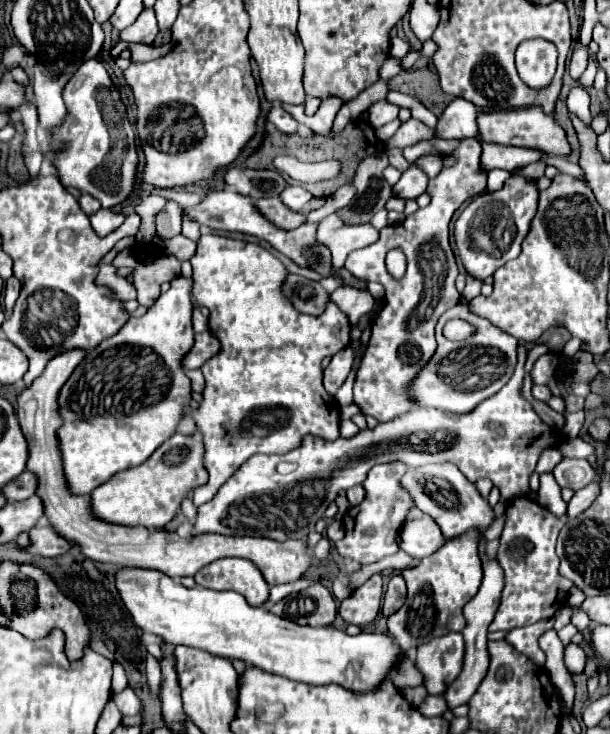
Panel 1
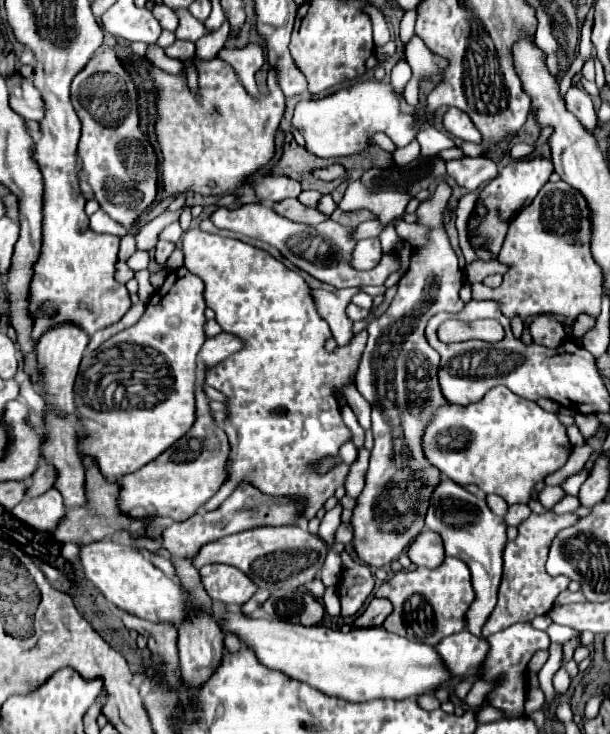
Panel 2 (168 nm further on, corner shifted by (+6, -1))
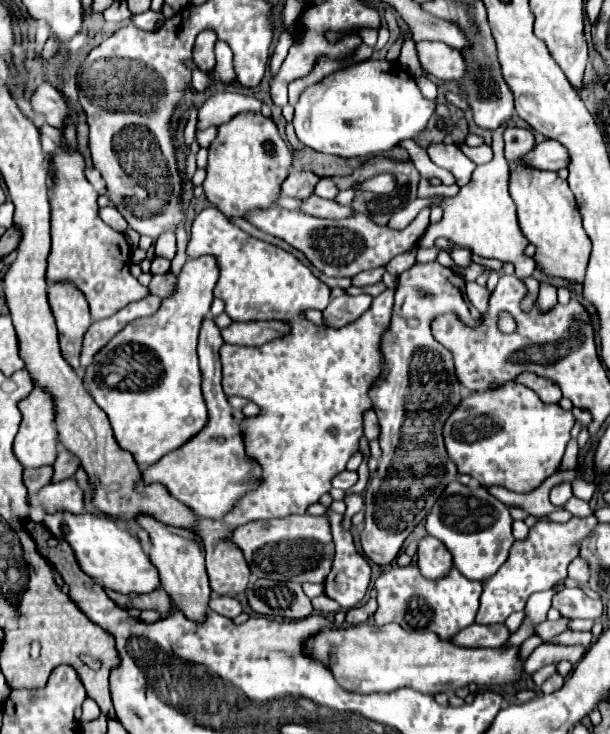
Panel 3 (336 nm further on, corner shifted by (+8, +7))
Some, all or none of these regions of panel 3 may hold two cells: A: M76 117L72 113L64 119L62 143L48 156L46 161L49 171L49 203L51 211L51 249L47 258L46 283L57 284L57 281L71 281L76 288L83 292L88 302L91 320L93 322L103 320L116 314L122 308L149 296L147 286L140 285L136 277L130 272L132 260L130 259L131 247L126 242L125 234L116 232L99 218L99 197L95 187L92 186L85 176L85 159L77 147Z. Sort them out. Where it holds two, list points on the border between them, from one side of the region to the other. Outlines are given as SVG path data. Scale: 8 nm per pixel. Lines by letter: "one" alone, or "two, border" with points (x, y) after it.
A: one

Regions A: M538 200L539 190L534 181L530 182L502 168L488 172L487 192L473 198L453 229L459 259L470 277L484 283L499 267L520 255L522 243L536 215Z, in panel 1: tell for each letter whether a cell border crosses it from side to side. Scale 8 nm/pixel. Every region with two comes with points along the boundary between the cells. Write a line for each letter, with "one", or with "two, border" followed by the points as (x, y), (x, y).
A: two, border (512, 173), (498, 190), (487, 192)

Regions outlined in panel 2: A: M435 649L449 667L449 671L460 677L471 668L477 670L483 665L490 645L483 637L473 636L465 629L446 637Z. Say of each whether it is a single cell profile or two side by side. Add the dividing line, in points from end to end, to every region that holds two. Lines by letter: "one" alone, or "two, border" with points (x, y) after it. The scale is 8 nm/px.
A: one

